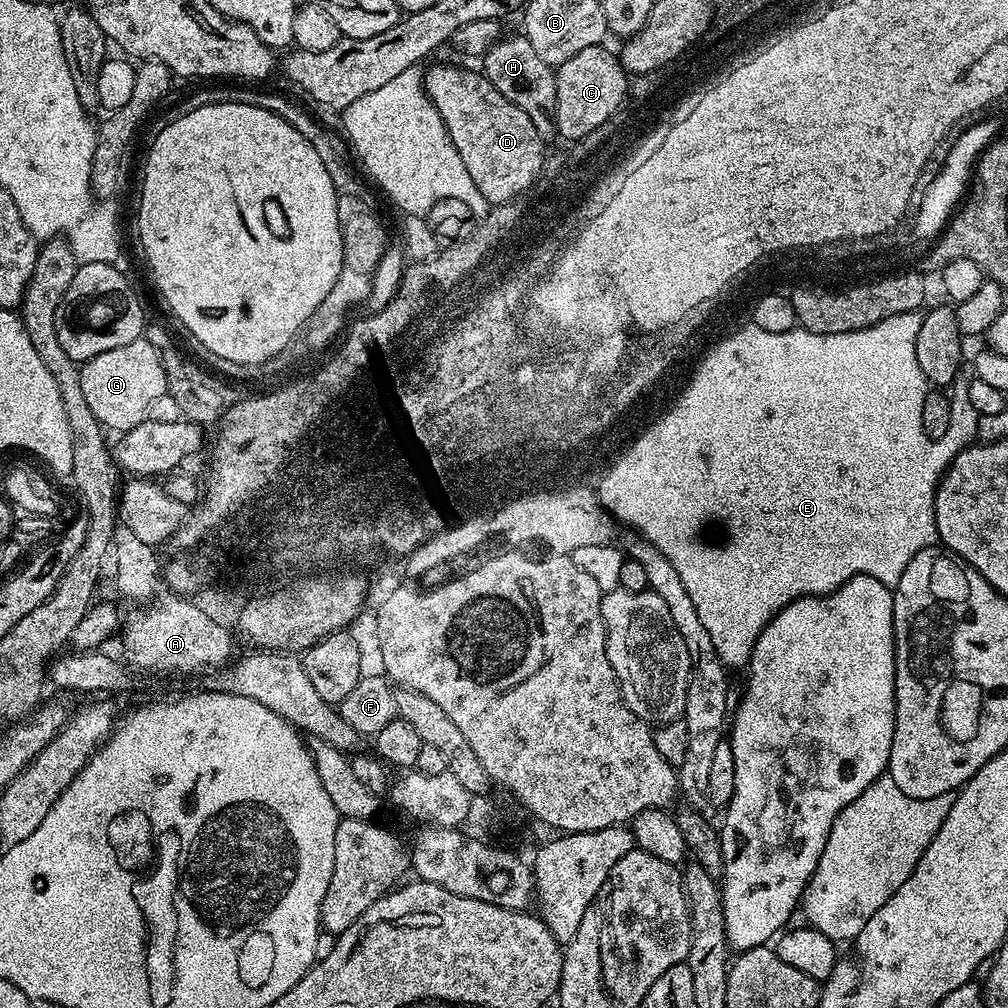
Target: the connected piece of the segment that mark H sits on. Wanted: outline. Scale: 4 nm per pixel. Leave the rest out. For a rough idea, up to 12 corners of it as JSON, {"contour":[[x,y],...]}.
{"contour":[[522,34],[482,57],[482,75],[544,128],[556,118],[553,65]]}

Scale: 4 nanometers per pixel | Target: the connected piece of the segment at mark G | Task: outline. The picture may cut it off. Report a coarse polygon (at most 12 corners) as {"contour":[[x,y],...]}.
{"contour":[[141,338],[80,368],[90,410],[123,434],[169,395]]}

